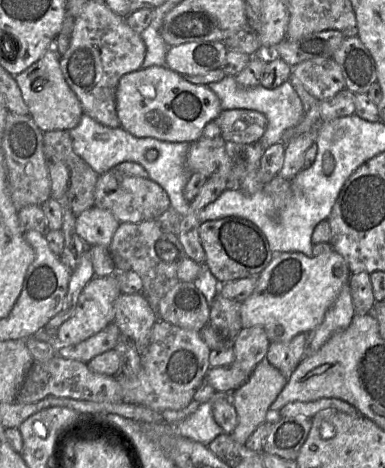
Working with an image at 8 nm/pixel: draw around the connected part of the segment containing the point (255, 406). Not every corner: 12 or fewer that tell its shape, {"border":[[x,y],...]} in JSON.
{"border":[[266,359],[231,393],[245,445],[287,378]]}

